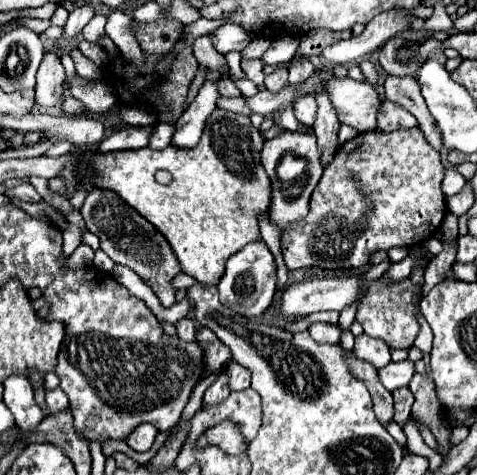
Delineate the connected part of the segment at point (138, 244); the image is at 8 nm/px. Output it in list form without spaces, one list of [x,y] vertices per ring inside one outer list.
[[[91,190],[85,198],[85,204],[81,206],[81,216],[87,224],[87,230],[99,236],[101,250],[107,252],[115,264],[131,268],[145,284],[149,284],[163,308],[175,304],[177,290],[173,286],[173,278],[181,272],[181,266],[165,236],[153,228],[151,222],[147,222],[137,210],[127,206],[121,198],[117,198],[117,194],[109,190]]]

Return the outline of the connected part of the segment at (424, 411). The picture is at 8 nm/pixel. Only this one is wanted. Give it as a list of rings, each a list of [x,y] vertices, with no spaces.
[[[415,372],[413,380],[409,382],[409,390],[415,396],[411,416],[421,424],[427,424],[427,428],[433,432],[433,436],[441,446],[441,454],[445,456],[447,450],[451,448],[451,444],[447,444],[447,438],[451,436],[451,428],[447,426],[447,420],[441,412],[441,404],[435,394],[435,382],[429,376],[429,372],[423,372],[423,374]]]

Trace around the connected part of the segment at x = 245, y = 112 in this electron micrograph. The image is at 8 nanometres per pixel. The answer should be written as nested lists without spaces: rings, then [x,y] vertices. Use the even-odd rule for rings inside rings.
[[[239,96],[239,98],[219,98],[219,102],[217,102],[221,108],[225,108],[225,110],[231,110],[231,112],[237,112],[237,114],[241,114],[241,116],[247,116],[247,118],[251,118],[253,116],[253,112],[245,106],[247,102],[245,102],[245,98],[243,96]]]

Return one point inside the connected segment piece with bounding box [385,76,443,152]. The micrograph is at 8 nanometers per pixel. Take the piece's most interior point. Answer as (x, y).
(403, 90)

